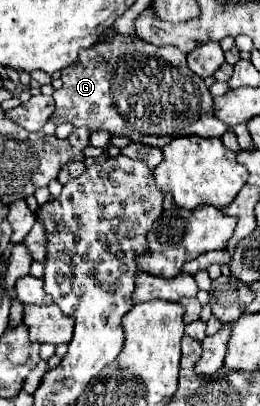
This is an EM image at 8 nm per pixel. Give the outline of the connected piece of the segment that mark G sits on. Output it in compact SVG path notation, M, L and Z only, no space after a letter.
M116 36L112 42L98 42L92 46L92 50L80 52L78 62L62 70L62 82L64 86L52 94L56 102L50 118L52 124L70 122L74 126L86 126L92 132L106 130L110 134L122 134L134 142L158 148L166 146L178 136L198 134L204 138L214 138L228 130L228 126L224 126L224 122L220 122L212 110L214 98L208 86L188 68L184 52L176 50L174 46L156 48L134 36Z

